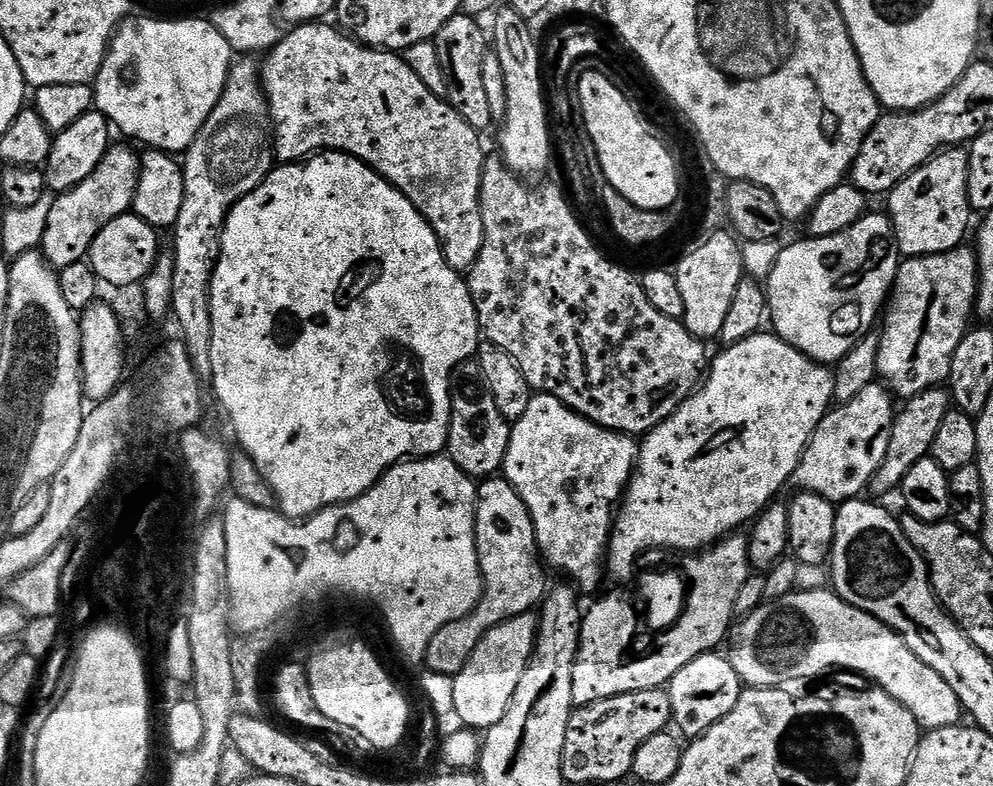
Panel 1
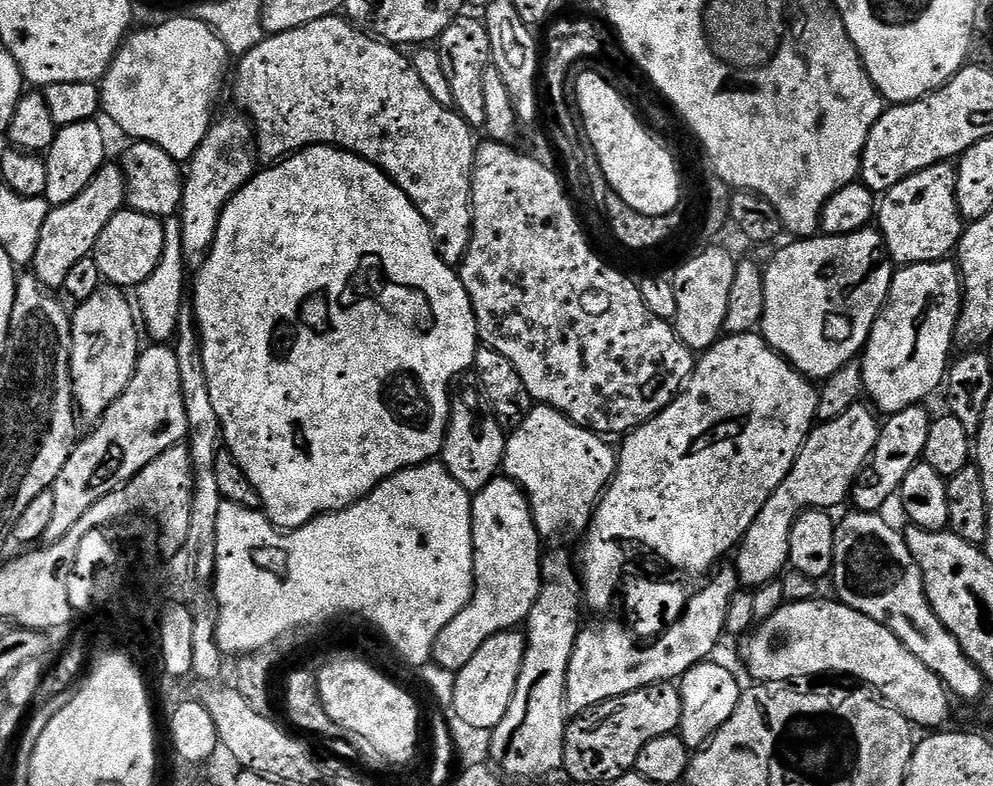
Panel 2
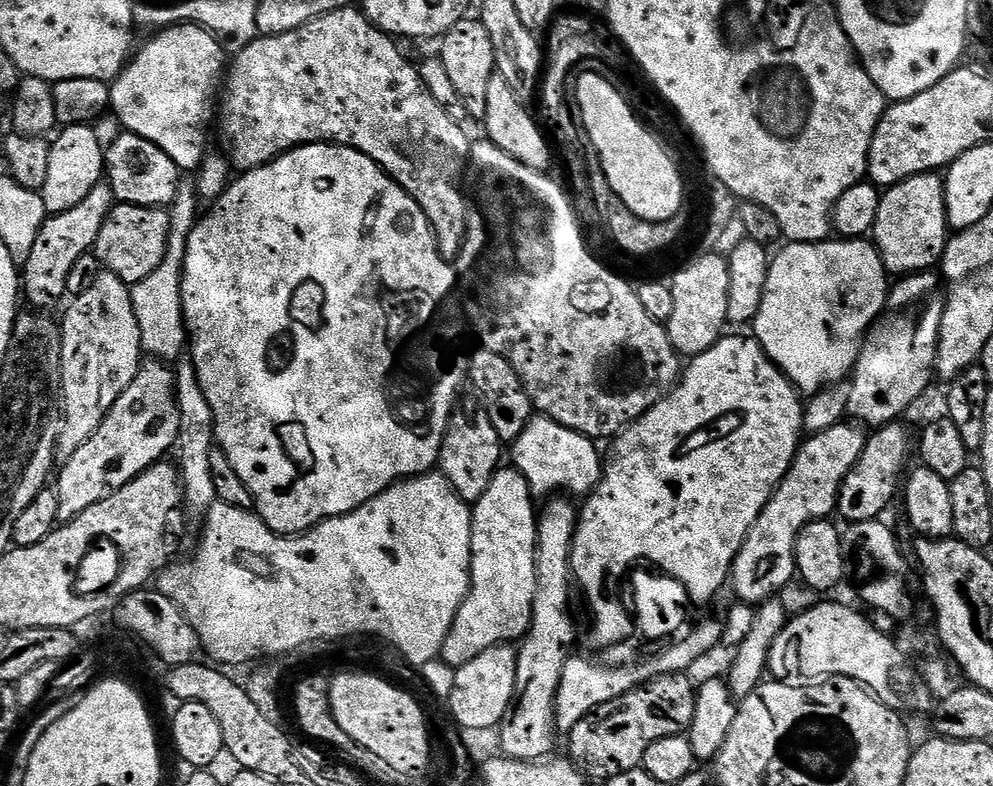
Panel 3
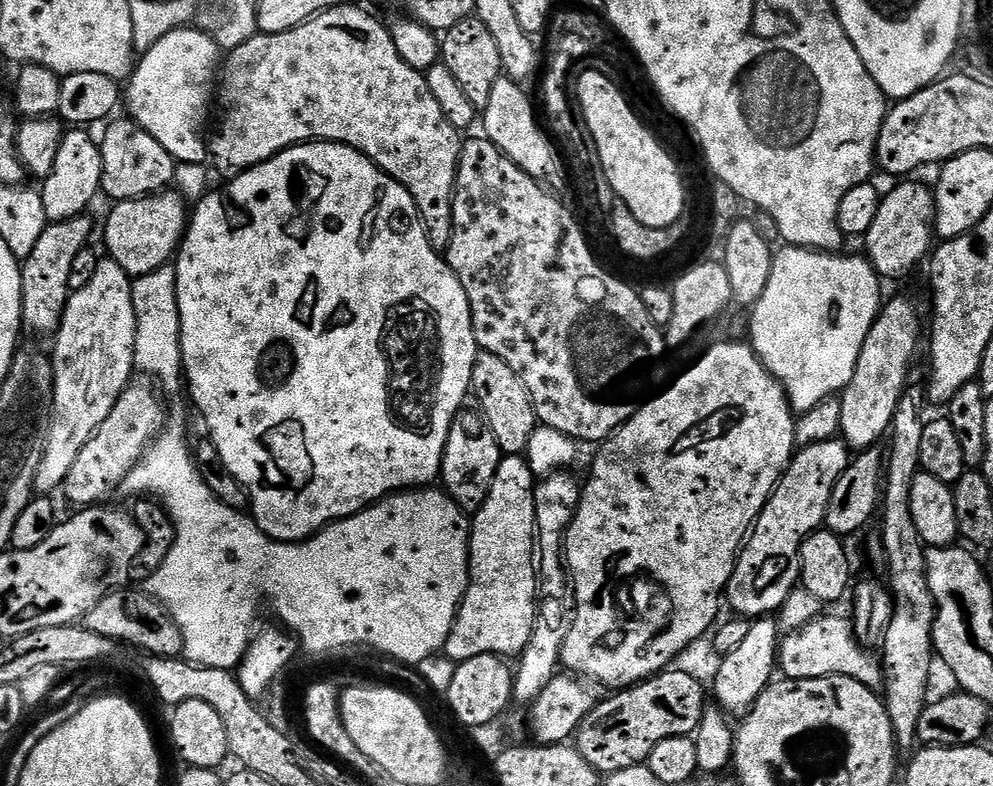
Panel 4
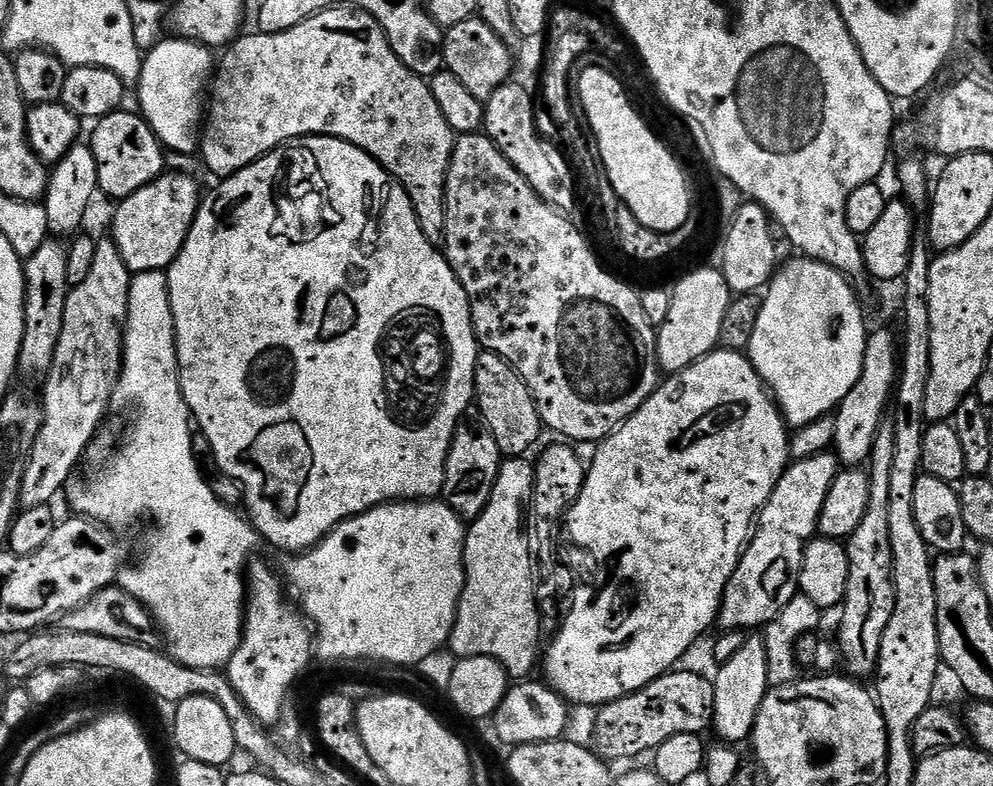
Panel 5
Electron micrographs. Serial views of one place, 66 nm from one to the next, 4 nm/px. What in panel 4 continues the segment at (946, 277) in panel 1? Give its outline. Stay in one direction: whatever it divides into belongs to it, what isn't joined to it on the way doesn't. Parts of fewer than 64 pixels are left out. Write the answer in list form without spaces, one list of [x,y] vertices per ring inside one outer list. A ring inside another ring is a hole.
[[[896,296],[885,303],[880,314],[862,342],[854,378],[839,397],[842,402],[840,436],[849,449],[863,450],[879,445],[891,429],[892,419],[905,388],[910,383],[908,371],[920,348],[920,339],[926,336],[926,320],[920,317],[920,308],[908,296]]]

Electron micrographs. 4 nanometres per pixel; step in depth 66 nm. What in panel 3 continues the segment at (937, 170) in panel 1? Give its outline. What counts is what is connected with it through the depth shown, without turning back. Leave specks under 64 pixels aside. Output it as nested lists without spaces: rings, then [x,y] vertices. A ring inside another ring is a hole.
[[[923,172],[898,182],[881,195],[870,239],[876,245],[889,277],[903,278],[913,272],[935,269],[943,261],[949,235],[944,176]]]

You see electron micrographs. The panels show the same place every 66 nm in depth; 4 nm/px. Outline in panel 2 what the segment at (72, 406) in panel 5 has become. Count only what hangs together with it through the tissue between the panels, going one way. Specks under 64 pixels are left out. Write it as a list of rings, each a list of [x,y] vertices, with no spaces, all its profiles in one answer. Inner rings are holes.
[[[102,286],[98,291],[94,294],[90,294],[90,298],[86,298],[85,300],[79,301],[75,305],[74,311],[71,313],[72,317],[72,353],[70,354],[70,374],[72,375],[72,395],[74,397],[75,407],[78,409],[79,415],[81,417],[84,416],[89,422],[95,422],[103,416],[105,410],[112,405],[115,400],[122,395],[122,393],[126,390],[126,386],[130,386],[130,378],[134,374],[134,370],[136,369],[136,363],[138,362],[138,358],[140,357],[140,353],[142,351],[142,343],[140,344],[140,336],[142,340],[142,332],[138,327],[138,316],[134,311],[134,304],[131,299],[128,300],[123,291],[115,286]]]

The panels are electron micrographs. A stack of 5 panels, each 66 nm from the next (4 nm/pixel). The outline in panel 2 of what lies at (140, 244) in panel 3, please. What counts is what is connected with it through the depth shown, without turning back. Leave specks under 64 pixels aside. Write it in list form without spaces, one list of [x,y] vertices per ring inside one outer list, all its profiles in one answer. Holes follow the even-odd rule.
[[[121,210],[106,222],[106,230],[98,234],[96,249],[91,256],[98,262],[98,270],[102,270],[105,281],[121,290],[134,290],[154,270],[158,270],[158,262],[164,249],[164,220],[158,216]]]

